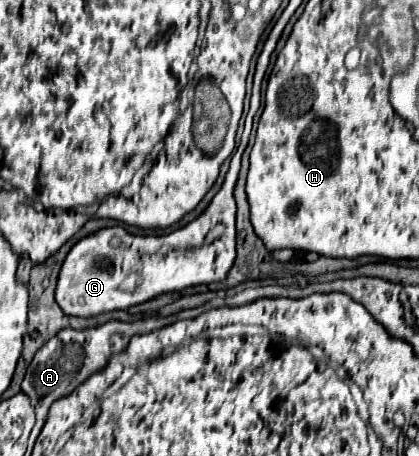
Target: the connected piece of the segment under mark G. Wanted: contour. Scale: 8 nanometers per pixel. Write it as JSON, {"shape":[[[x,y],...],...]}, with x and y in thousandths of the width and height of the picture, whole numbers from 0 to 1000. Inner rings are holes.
{"shape":[[[580,325],[561,333],[537,399],[518,421],[523,443],[537,439],[537,465],[504,465],[504,456],[494,456],[475,478],[394,518],[313,518],[289,496],[274,496],[241,500],[193,522],[165,548],[136,610],[131,658],[150,689],[179,697],[222,697],[270,680],[303,680],[308,671],[351,662],[394,640],[422,640],[451,627],[537,614],[566,561],[556,412],[570,382],[575,333]],[[317,596],[337,605],[337,623],[322,640],[298,640],[289,618]]]}

